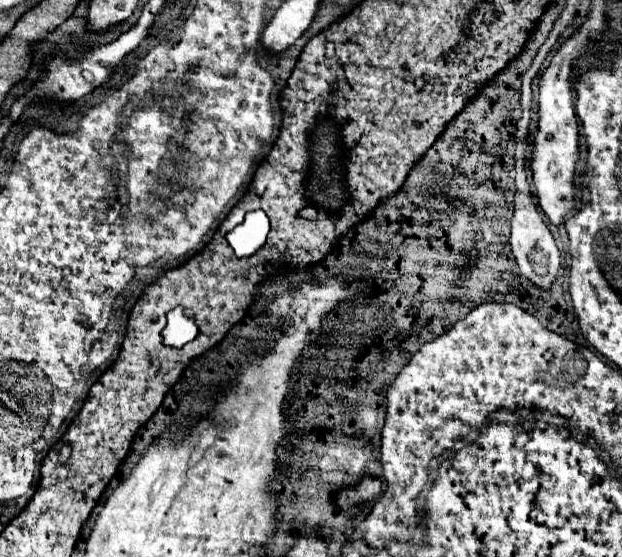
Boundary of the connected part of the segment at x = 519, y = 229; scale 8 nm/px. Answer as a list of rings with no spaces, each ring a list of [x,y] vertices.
[[[516,191],[516,199],[514,199],[516,211],[512,217],[512,235],[510,235],[510,247],[514,253],[514,259],[518,263],[520,275],[526,277],[528,281],[532,281],[538,289],[548,291],[552,287],[552,283],[556,281],[558,269],[560,269],[560,253],[556,247],[556,241],[544,221],[544,215],[538,211],[534,199],[530,199],[528,193]]]

